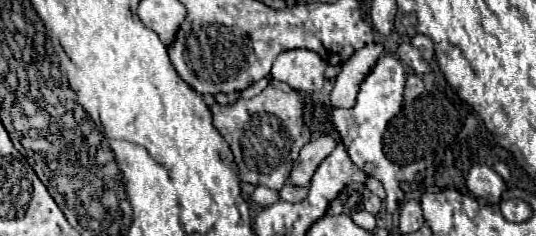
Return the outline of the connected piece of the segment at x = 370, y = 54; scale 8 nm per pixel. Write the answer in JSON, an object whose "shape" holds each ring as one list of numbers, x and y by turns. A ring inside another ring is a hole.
{"shape":[[377,44,363,46,347,62,343,62,343,68,341,68,339,76,335,78,335,86,331,92,331,106,351,108,355,104,359,84,371,72,371,68,373,68,375,60,381,56,381,52,383,52,383,48]]}

